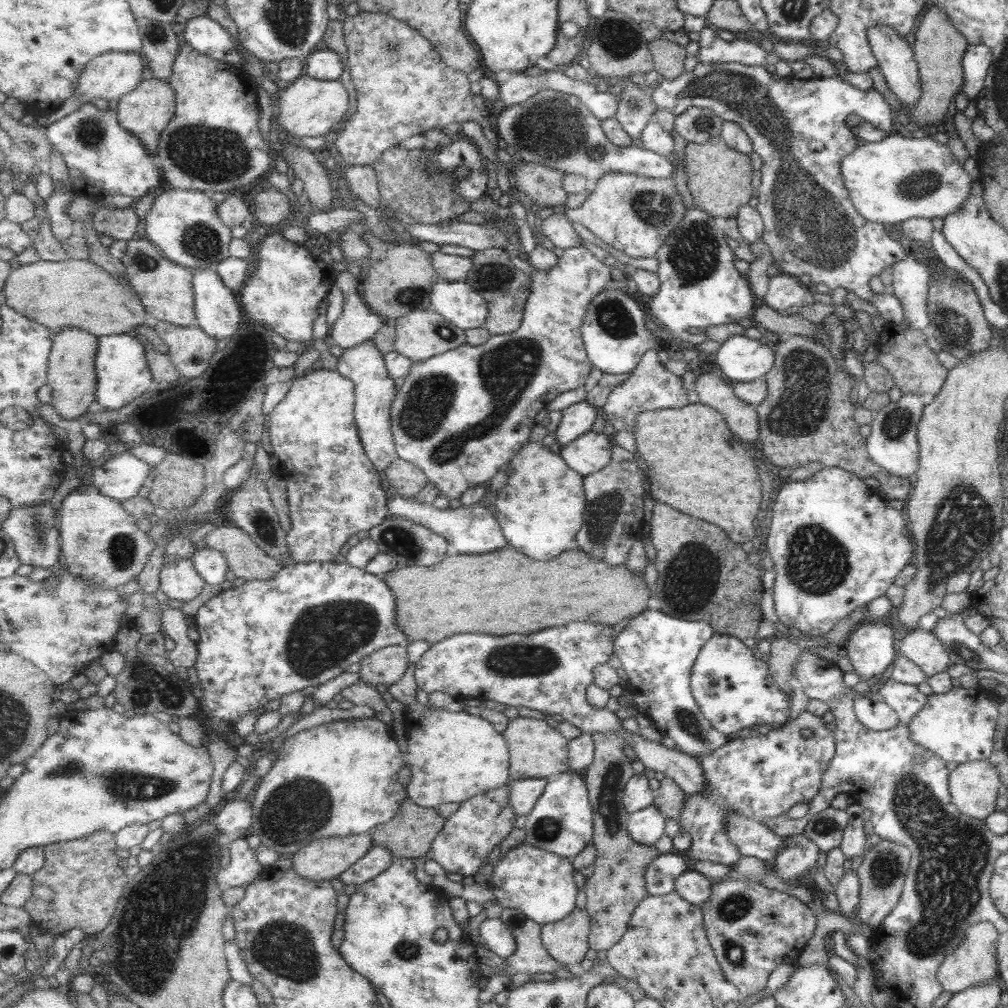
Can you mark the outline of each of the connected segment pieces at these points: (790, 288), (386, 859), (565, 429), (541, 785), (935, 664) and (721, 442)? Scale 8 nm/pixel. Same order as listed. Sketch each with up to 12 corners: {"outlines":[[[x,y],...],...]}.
{"outlines":[[[796,277],[768,279],[761,299],[773,310],[793,311],[812,298]],[[374,846],[339,880],[358,887],[386,872],[395,856]],[[567,405],[555,432],[559,449],[591,432],[600,409]],[[547,778],[514,779],[512,807],[528,816],[545,792]],[[911,630],[896,647],[927,676],[949,653],[931,631]],[[696,403],[638,417],[653,499],[751,541],[753,460]]]}

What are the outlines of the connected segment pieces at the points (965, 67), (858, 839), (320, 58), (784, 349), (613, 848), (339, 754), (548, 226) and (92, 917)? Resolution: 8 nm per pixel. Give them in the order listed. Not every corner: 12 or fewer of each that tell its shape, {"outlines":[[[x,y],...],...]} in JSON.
{"outlines":[[[968,44],[961,60],[968,99],[983,88],[991,63],[984,44]],[[857,802],[845,808],[839,850],[845,860],[859,858],[868,846],[862,823],[865,809]],[[321,47],[306,59],[313,78],[338,81],[345,64],[337,52]],[[803,335],[775,338],[761,453],[793,471],[819,462],[883,497],[911,485],[868,457],[851,378]],[[593,733],[585,782],[598,857],[586,879],[590,949],[613,949],[651,895],[662,854],[629,833],[636,771],[621,734]],[[376,717],[285,738],[250,830],[285,857],[407,798]],[[556,210],[539,223],[555,247],[583,246],[571,220]],[[116,833],[45,847],[24,910],[42,934],[111,923]]]}

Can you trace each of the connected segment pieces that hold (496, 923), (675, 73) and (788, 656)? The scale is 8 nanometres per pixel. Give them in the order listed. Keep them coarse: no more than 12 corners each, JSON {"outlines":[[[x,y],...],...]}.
{"outlines":[[[500,918],[479,926],[481,943],[506,960],[516,954],[512,929]],[[662,36],[649,42],[663,79],[685,73],[687,48]],[[772,637],[763,655],[773,683],[792,695],[791,665],[801,648]]]}

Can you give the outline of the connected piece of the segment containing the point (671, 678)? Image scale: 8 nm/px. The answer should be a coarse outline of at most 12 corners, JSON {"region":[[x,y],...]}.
{"region":[[652,607],[617,634],[637,712],[694,757],[729,740],[692,693],[715,630]]}

